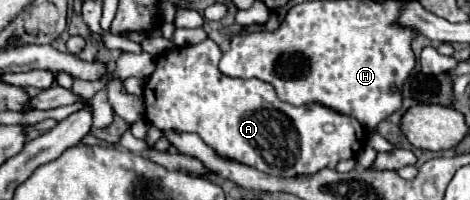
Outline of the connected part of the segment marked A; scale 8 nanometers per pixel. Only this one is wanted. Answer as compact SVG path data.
M204 40L200 44L174 48L156 60L156 70L144 82L144 120L172 132L194 132L198 134L218 156L226 160L234 160L246 166L252 166L264 174L292 178L292 176L310 176L322 168L334 168L340 160L356 158L364 148L366 130L356 122L356 118L348 118L344 114L336 114L324 106L292 106L282 102L272 86L252 80L228 78L220 74L220 48L212 40Z

